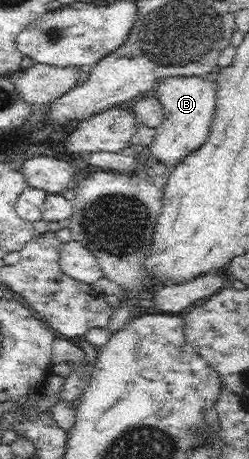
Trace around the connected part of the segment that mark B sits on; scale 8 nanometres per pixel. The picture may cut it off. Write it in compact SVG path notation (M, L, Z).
M162 77L154 87L156 98L162 103L165 118L155 127L156 134L151 143L151 151L159 163L168 167L188 157L206 139L214 117L217 85L205 77Z

